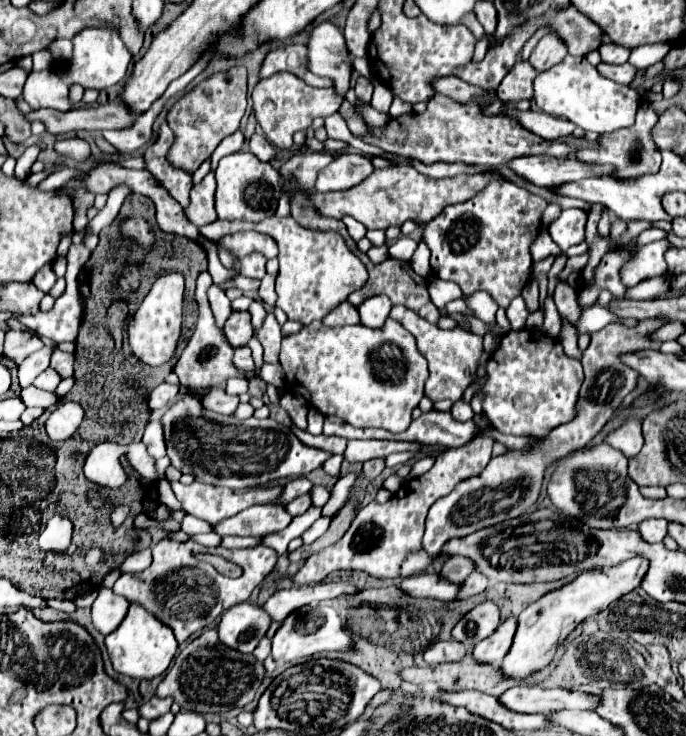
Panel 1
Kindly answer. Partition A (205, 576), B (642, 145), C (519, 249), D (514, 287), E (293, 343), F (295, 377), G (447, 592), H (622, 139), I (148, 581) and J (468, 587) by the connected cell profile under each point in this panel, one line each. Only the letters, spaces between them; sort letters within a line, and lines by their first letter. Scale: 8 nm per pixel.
A I
B H
C D
E F
G
J

